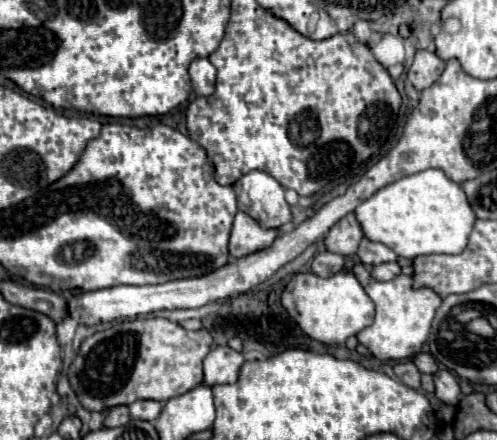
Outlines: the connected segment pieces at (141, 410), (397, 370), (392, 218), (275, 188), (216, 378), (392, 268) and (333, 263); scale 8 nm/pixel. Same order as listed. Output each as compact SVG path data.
M136 400L134 404L128 406L128 410L130 410L130 418L138 418L138 420L152 422L152 420L158 418L162 406L156 400Z
M404 360L404 362L394 364L394 374L402 384L406 384L406 386L410 386L414 390L420 390L420 372L412 364L412 360Z
M432 168L380 188L374 196L364 200L354 214L368 240L386 244L404 258L460 254L468 244L468 234L476 220L462 188L448 180L442 170Z
M260 170L248 172L248 174L244 174L232 188L234 188L236 196L238 196L238 210L242 210L242 212L246 212L248 216L252 216L262 228L280 230L286 222L292 220L290 206L288 206L288 202L284 200L284 188L282 188L270 174L260 172Z
M214 346L204 358L204 382L214 384L232 384L238 378L238 370L244 364L244 356L230 346Z
M386 262L386 264L378 264L378 266L372 266L370 270L372 278L374 280L392 280L394 276L400 274L400 266L396 262Z
M322 252L314 258L312 262L312 272L322 276L322 266L324 266L324 276L332 276L336 272L340 272L346 264L346 258L342 254L334 254L334 252Z

